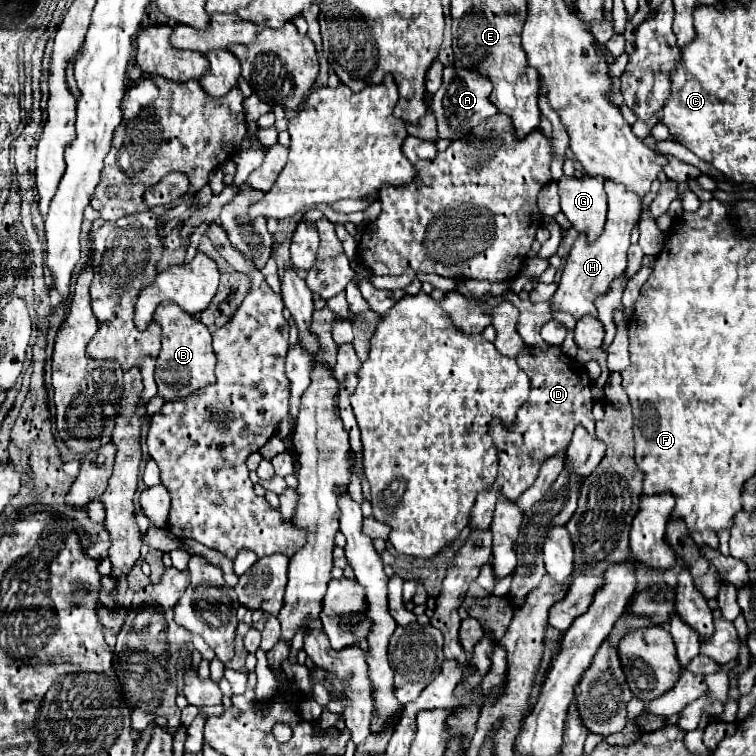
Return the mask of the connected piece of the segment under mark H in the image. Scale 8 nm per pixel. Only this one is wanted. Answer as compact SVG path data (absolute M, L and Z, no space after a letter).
M605 182L605 192L607 192L607 222L605 222L605 230L599 236L597 242L587 244L587 240L583 238L583 234L579 234L579 238L575 240L567 260L565 260L565 268L561 272L561 280L559 280L559 288L551 298L551 310L553 312L567 312L571 314L575 320L591 314L597 316L595 300L599 296L605 296L611 288L611 282L623 274L625 266L627 266L627 250L629 250L629 234L639 218L641 212L641 200L637 194L627 192L623 186L613 184L613 182Z

